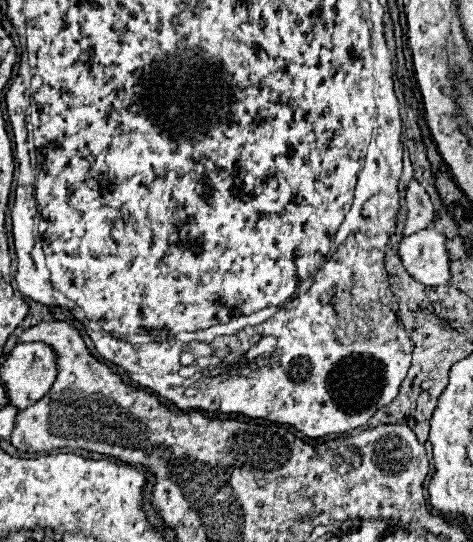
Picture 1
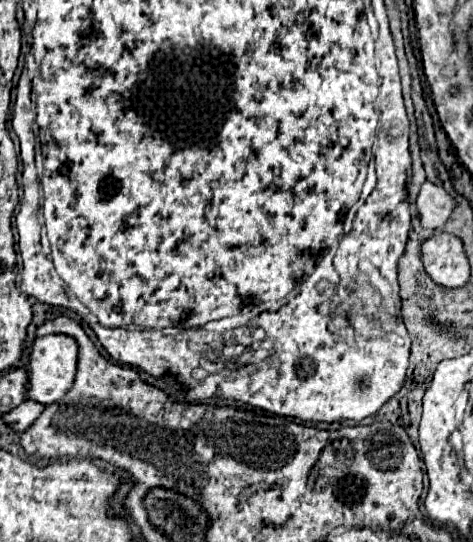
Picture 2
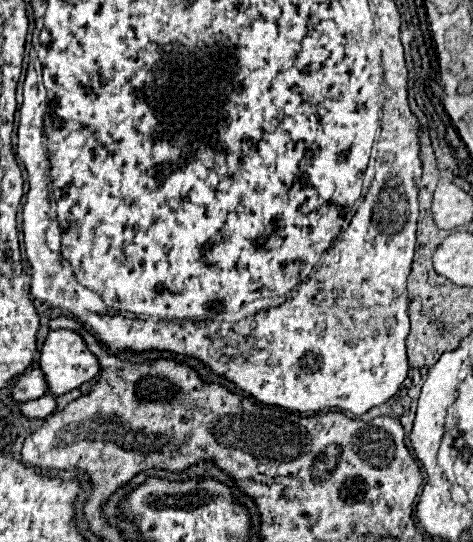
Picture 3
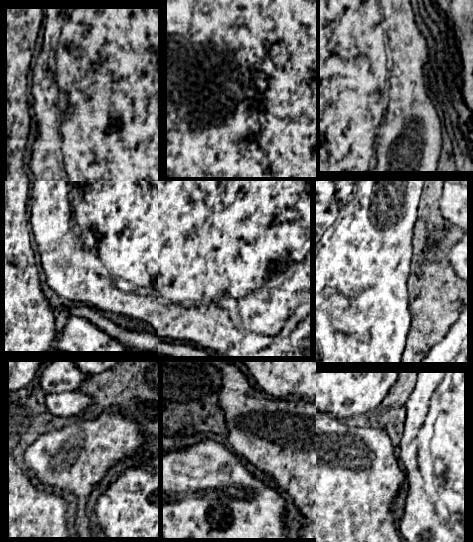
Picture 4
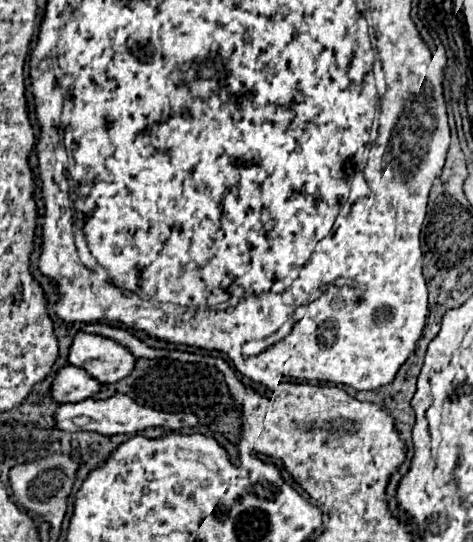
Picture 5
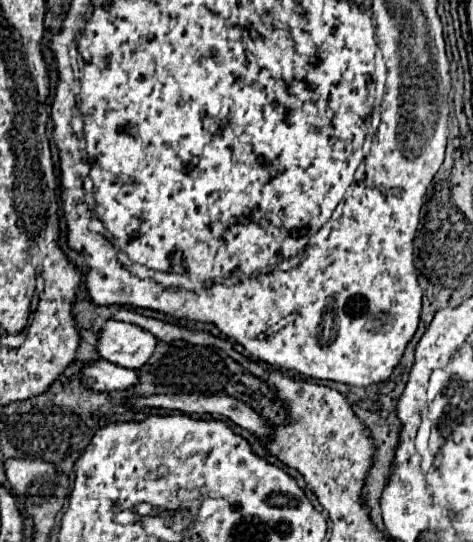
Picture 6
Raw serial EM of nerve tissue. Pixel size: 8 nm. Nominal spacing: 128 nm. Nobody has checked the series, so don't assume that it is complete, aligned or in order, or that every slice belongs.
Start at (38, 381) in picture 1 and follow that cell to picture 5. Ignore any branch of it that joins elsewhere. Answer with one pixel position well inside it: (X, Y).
(109, 361)

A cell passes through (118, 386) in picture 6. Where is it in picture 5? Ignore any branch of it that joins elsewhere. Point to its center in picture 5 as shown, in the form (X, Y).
(72, 384)

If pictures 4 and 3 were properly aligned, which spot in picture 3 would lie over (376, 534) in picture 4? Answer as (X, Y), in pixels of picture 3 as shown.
(386, 523)

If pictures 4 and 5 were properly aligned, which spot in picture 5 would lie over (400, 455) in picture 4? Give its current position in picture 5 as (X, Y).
(415, 436)

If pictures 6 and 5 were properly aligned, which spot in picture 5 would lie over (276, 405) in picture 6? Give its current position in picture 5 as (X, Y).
(281, 397)

